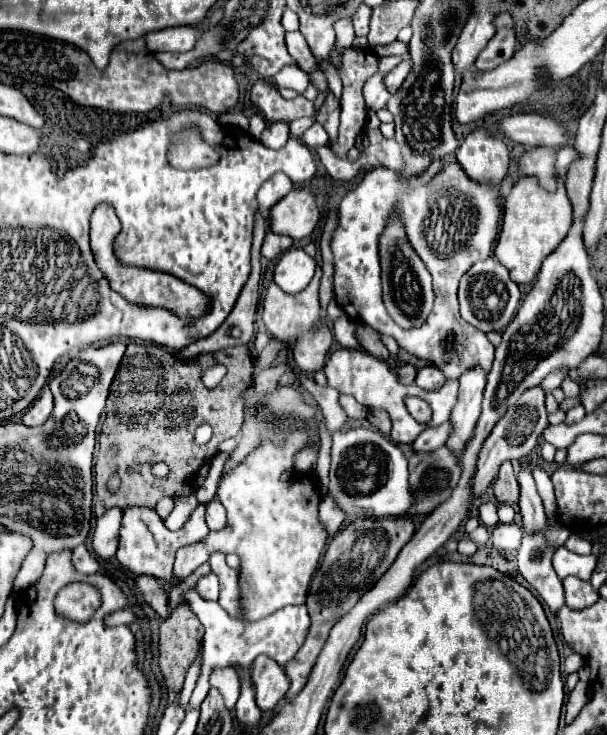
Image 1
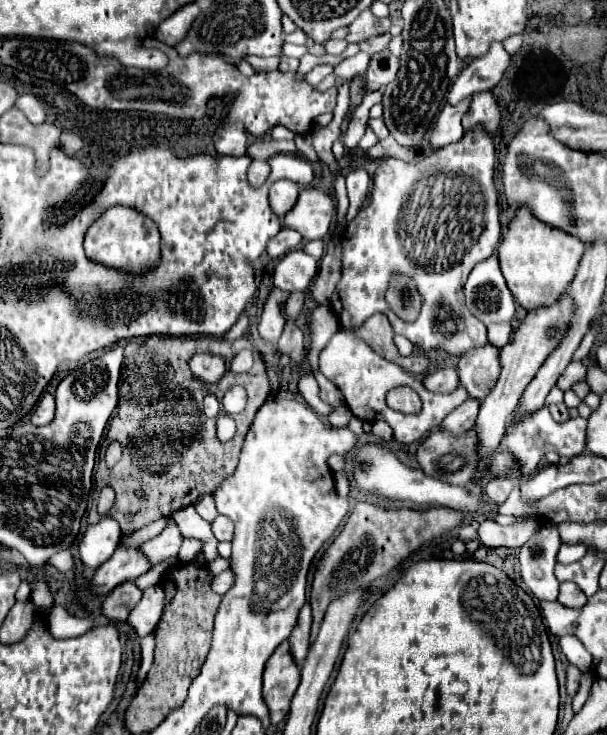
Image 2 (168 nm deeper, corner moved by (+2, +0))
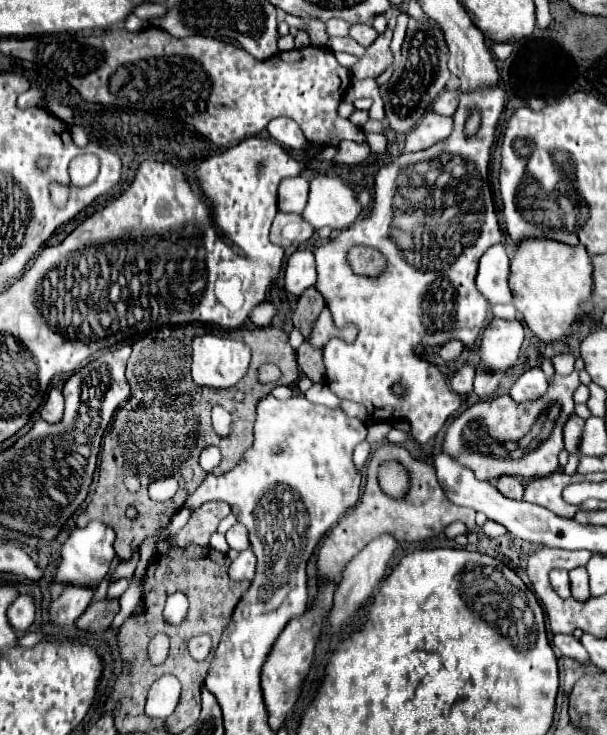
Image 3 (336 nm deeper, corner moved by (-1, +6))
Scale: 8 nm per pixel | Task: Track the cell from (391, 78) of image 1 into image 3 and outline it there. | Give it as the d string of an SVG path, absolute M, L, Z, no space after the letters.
M388 28L382 36L376 38L376 42L370 48L366 48L366 54L352 68L354 78L358 78L358 80L378 78L386 68L390 68L394 64L394 54L390 50L390 40L392 40L392 30Z

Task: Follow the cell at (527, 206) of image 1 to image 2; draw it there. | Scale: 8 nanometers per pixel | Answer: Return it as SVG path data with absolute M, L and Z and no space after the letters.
M519 208L499 244L497 256L513 298L523 310L533 312L537 308L553 306L565 294L567 286L575 278L583 250L585 244L577 238L565 234L563 230L545 226L543 222L535 220L527 208Z

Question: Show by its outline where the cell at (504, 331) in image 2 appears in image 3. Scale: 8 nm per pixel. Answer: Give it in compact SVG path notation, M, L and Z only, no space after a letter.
M508 304L508 306L494 306L492 312L494 312L494 318L502 318L502 320L514 320L516 318L516 308L512 304Z

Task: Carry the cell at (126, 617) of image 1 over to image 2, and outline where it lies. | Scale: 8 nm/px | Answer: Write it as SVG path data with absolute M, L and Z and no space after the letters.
M53 606L53 610L47 616L47 622L49 622L49 632L53 638L81 636L87 630L91 630L89 618L75 618L63 606Z

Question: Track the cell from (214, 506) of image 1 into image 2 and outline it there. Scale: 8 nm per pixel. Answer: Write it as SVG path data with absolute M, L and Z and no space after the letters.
M217 516L211 526L213 526L213 534L215 534L217 540L221 540L221 542L223 542L223 540L225 540L225 542L231 542L235 528L233 528L233 522L231 522L227 516Z

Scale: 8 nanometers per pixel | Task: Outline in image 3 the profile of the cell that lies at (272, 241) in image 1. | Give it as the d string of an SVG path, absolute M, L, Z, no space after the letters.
M278 212L278 216L274 218L274 224L272 224L272 230L270 230L270 240L282 248L304 242L312 236L314 236L314 230L298 214Z

